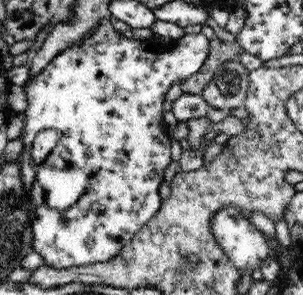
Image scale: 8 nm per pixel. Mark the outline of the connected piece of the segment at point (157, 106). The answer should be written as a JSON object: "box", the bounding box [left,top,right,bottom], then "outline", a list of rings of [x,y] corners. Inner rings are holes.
{"box":[19,17,209,269],"outline":[[[105,17],[100,19],[89,38],[83,40],[79,45],[73,45],[56,54],[53,60],[33,80],[25,83],[27,108],[23,111],[25,113],[25,126],[22,131],[23,147],[19,155],[19,165],[21,165],[21,180],[25,183],[25,189],[29,191],[29,201],[35,207],[35,218],[33,218],[33,224],[31,224],[31,231],[33,231],[31,245],[33,245],[33,250],[37,251],[45,259],[45,265],[56,269],[68,269],[110,261],[121,252],[121,249],[136,235],[136,232],[156,215],[162,201],[159,196],[159,186],[163,182],[163,172],[172,161],[172,136],[167,133],[167,128],[162,122],[164,113],[163,100],[171,84],[174,82],[180,84],[182,80],[198,72],[208,52],[209,39],[203,33],[185,33],[181,38],[173,40],[173,42],[159,42],[152,39],[140,41],[139,39],[127,38],[122,33],[119,33],[111,25],[109,17]],[[43,130],[55,130],[60,134],[60,138],[45,160],[35,162],[35,160],[31,159],[31,144],[33,144],[35,136]],[[59,172],[69,172],[71,174],[69,188],[59,178],[59,176],[67,176],[67,174],[59,174]]]}

